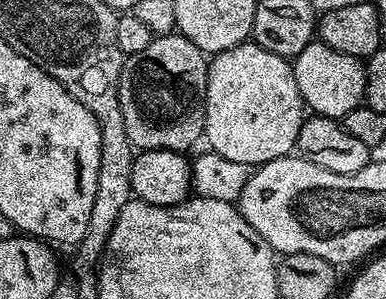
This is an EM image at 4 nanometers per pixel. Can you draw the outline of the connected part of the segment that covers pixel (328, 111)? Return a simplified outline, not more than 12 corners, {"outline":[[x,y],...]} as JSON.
{"outline":[[314,40],[292,62],[313,115],[364,102],[365,63]]}

